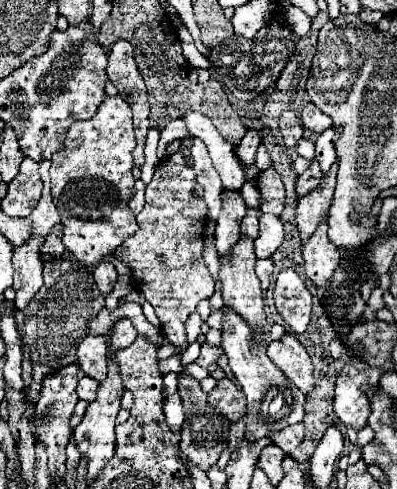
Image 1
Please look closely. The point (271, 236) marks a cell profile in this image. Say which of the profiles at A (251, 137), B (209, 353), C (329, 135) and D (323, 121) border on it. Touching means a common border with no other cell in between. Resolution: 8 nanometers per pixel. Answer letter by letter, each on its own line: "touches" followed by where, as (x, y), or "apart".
A: apart
B: apart
C: apart
D: apart

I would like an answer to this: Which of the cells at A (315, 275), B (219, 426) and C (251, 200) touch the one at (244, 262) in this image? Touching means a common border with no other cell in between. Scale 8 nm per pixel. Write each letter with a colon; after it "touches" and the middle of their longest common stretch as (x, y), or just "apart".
A: apart
B: apart
C: apart

